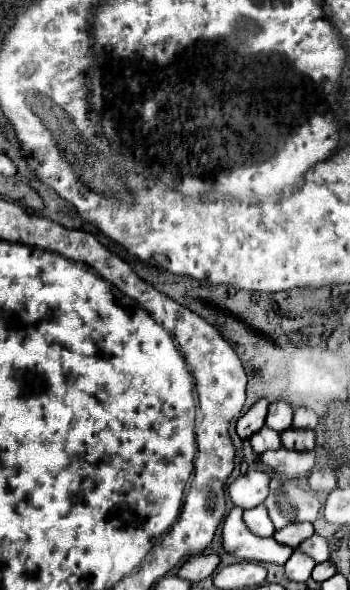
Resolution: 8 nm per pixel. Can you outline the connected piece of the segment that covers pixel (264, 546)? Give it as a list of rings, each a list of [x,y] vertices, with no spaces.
[[[233,507],[223,523],[223,547],[227,553],[245,559],[245,561],[269,561],[283,565],[293,549],[287,545],[279,545],[273,537],[263,539],[255,533],[251,533],[243,521],[243,511],[239,507]]]

